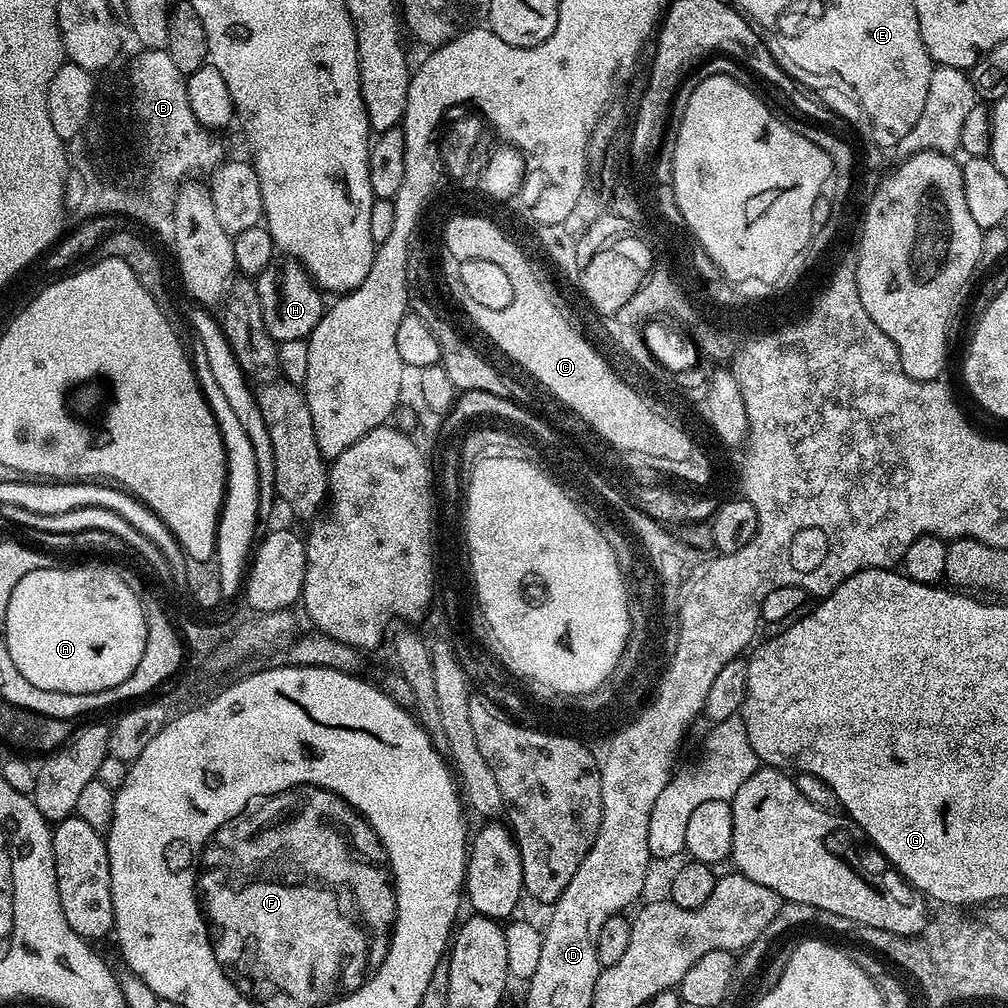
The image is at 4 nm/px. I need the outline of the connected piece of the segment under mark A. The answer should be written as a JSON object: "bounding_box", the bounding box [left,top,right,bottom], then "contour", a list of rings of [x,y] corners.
{"bounding_box":[2,562,148,694],"contour":[[[100,562],[81,564],[84,564],[81,568],[49,566],[26,574],[26,578],[22,578],[22,582],[18,582],[18,586],[14,586],[14,594],[10,594],[10,606],[6,606],[6,614],[2,617],[2,624],[4,624],[2,641],[9,647],[10,658],[14,662],[14,666],[18,666],[18,670],[22,674],[22,678],[26,678],[26,682],[34,682],[34,686],[38,686],[42,690],[62,694],[94,694],[102,690],[110,690],[114,686],[126,682],[126,678],[130,678],[134,674],[134,670],[138,670],[138,662],[142,662],[142,654],[146,650],[148,617],[144,615],[141,597],[136,597],[135,590],[114,569],[103,568],[100,565],[103,563]]]}

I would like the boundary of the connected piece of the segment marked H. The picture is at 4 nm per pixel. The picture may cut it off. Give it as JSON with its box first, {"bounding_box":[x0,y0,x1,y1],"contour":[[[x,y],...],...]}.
{"bounding_box":[255,258,326,342],"contour":[[[295,258],[281,259],[281,264],[272,262],[262,269],[255,277],[256,293],[262,306],[264,325],[272,339],[281,342],[285,340],[305,340],[318,326],[326,311],[326,300],[321,289],[317,287],[308,271]]]}

